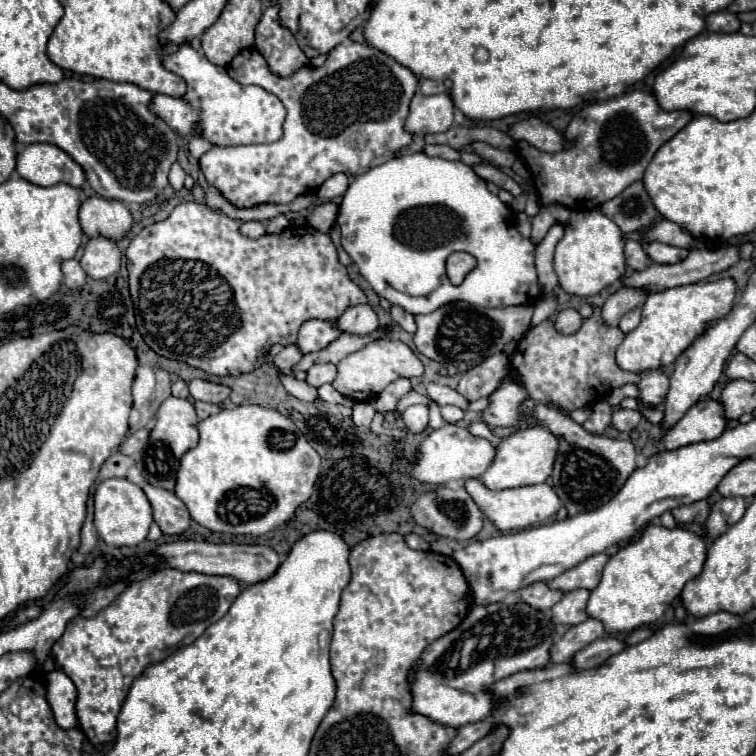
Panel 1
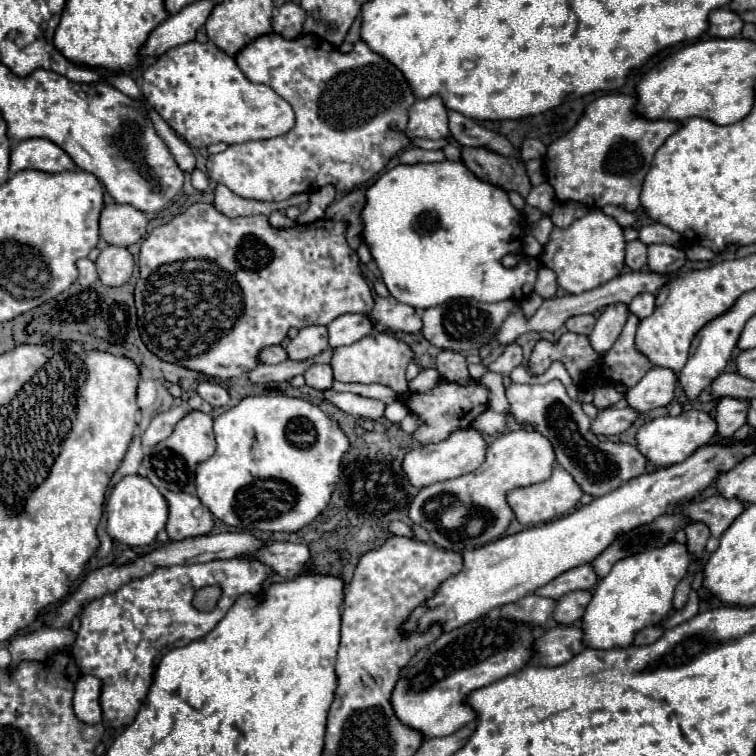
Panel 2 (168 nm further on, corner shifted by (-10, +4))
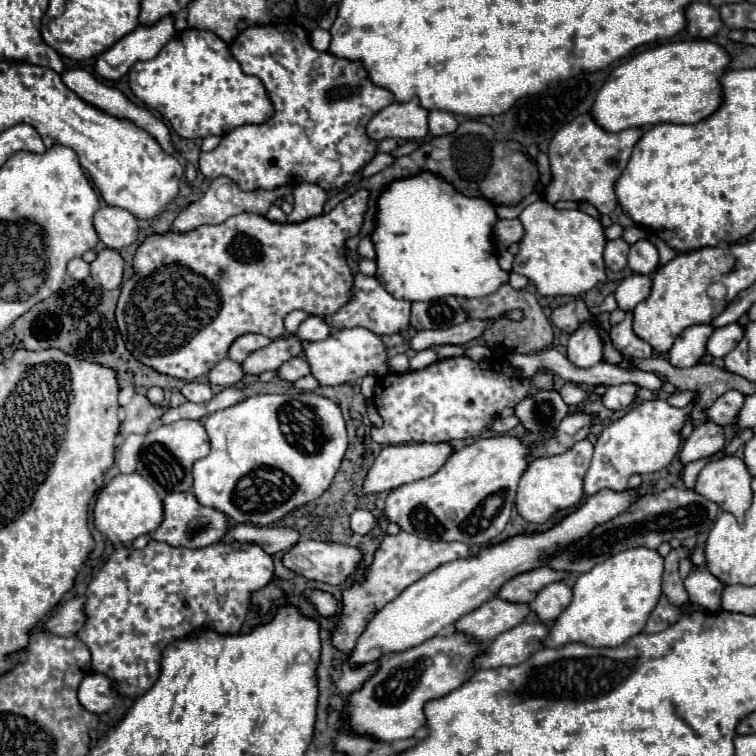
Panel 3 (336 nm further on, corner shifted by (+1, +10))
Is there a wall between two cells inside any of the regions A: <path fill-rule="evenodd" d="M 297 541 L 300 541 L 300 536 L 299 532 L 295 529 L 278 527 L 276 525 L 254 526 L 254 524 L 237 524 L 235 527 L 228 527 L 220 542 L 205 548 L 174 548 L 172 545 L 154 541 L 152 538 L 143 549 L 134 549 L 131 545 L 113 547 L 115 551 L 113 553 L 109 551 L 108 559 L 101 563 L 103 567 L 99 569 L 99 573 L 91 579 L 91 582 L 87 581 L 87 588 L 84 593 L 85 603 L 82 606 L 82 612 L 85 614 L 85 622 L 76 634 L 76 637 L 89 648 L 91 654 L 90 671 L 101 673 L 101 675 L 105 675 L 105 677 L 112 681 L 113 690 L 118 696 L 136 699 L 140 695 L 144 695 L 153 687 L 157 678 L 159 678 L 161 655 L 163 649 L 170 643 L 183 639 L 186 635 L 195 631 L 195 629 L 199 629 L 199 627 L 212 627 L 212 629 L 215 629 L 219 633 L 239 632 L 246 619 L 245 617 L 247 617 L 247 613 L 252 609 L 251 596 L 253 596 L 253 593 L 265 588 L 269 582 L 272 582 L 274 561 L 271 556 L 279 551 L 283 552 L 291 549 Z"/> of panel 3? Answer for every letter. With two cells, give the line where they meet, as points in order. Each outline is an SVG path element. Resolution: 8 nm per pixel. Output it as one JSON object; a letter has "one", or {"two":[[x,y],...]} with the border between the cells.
{"A":{"two":[[220,542],[251,541],[258,544],[271,555]]}}

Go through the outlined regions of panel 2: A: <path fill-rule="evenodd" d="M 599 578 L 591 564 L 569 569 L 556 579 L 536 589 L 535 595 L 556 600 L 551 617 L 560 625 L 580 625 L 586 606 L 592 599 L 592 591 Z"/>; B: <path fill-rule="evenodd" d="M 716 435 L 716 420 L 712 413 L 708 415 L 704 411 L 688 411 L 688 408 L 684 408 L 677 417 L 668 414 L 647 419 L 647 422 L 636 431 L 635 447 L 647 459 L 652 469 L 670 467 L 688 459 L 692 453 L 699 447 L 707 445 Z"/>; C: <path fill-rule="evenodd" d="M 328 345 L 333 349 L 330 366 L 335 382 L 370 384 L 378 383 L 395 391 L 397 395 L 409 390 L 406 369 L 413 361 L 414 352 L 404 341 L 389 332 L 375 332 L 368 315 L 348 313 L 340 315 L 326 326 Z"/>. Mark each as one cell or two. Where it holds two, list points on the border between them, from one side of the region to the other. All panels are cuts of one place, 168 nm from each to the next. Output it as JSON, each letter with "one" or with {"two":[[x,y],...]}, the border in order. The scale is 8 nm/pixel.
{"A":{"two":[[591,591],[586,589],[571,590],[556,600]]},"B":"one","C":{"two":[[374,332],[372,331],[350,344],[337,346],[333,350]]}}

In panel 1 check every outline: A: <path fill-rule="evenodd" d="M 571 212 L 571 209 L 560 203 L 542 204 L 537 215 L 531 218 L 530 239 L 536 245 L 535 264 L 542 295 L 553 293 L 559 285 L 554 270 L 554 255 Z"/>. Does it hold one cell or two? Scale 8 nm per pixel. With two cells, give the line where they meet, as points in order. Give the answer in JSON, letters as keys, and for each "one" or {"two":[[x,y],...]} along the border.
{"A":{"two":[[564,226],[554,224],[537,245]]}}

